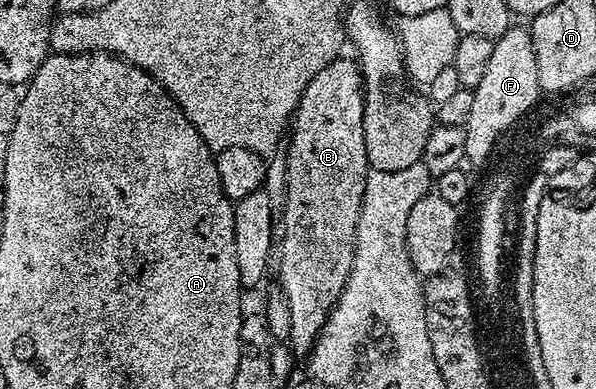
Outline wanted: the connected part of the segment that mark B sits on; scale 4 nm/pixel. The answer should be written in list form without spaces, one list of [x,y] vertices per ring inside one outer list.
[[[340,55],[335,60],[330,61],[305,87],[301,99],[295,104],[295,115],[289,126],[289,140],[285,145],[287,155],[287,186],[285,187],[285,207],[281,214],[281,232],[277,237],[277,265],[279,261],[279,289],[283,292],[283,297],[287,300],[287,321],[291,324],[291,345],[290,348],[296,354],[310,354],[311,346],[315,344],[315,338],[323,329],[331,309],[337,303],[345,283],[349,279],[349,271],[355,266],[355,240],[357,239],[357,227],[359,226],[359,216],[361,215],[361,203],[365,195],[365,183],[369,166],[367,164],[367,152],[365,151],[365,127],[363,126],[363,99],[365,96],[365,86],[363,84],[363,72],[359,69],[358,60],[347,58],[347,55]]]

